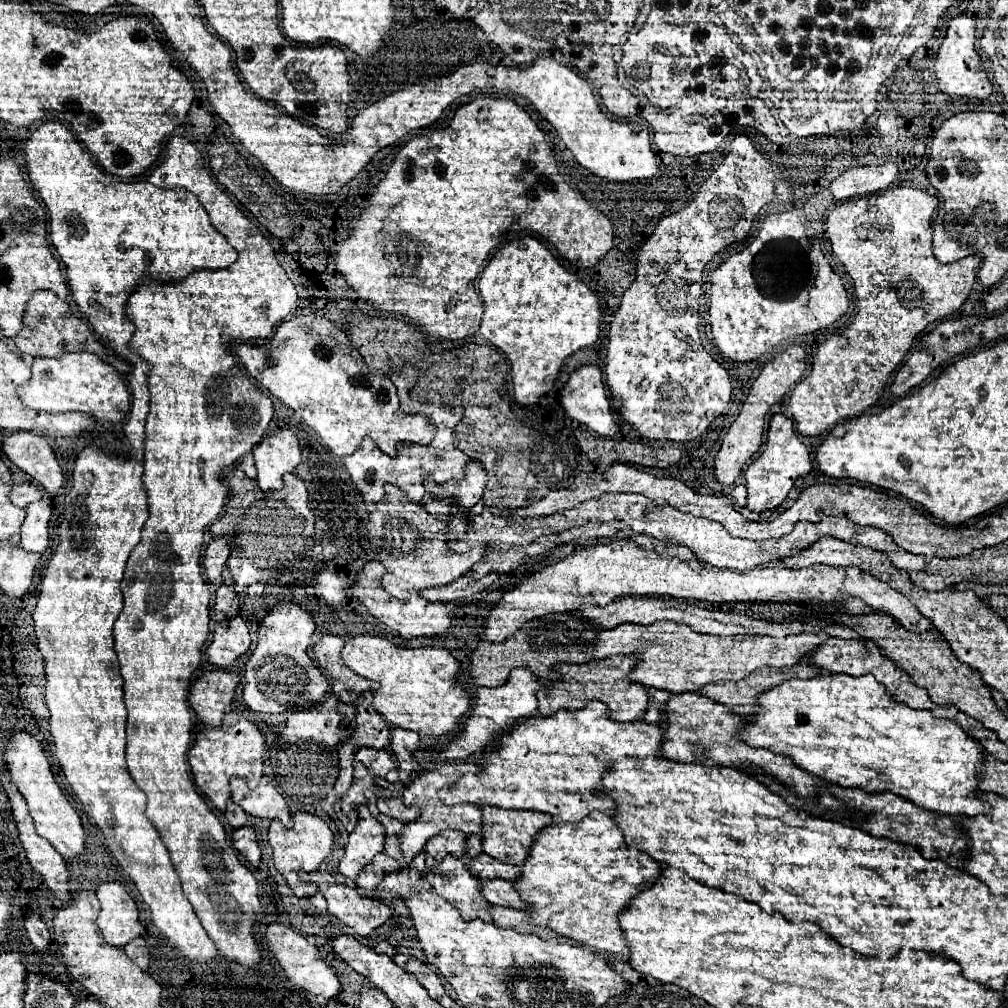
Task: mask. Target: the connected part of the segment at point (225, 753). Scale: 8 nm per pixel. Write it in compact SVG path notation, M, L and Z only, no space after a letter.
M235 711L224 715L222 726L206 728L198 734L194 748L188 752L188 762L194 774L194 782L206 794L206 798L220 810L226 810L230 802L230 778L246 778L250 786L258 786L264 776L264 752L266 738L254 724Z

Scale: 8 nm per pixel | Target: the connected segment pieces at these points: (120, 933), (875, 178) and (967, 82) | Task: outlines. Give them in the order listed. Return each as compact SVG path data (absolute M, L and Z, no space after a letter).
M106 882L98 886L96 896L102 906L98 914L98 926L108 944L122 948L130 940L142 936L136 902L120 882Z
M884 162L878 166L854 166L832 180L830 192L836 200L868 196L888 188L896 180L896 174L898 166L894 162Z
M954 16L948 24L946 38L938 50L936 58L936 78L942 92L950 96L972 96L972 98L988 98L992 94L992 82L986 72L986 60L976 52L976 34L974 34L974 18L972 16Z

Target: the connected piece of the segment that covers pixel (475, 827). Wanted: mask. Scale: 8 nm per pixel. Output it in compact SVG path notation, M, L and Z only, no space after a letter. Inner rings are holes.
M432 800L414 822L408 822L400 834L400 840L406 850L404 860L410 862L430 838L444 830L460 830L466 836L482 832L482 810L476 804L456 804L446 806L442 800Z

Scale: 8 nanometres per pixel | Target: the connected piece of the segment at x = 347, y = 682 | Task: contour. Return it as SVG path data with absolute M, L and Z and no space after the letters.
M324 636L316 642L314 646L314 654L320 662L320 670L324 672L324 676L330 680L330 686L332 686L332 692L346 704L354 704L354 700L370 690L372 694L378 690L378 682L374 680L366 680L362 676L358 676L356 672L352 672L340 652L344 648L344 640L340 636Z

